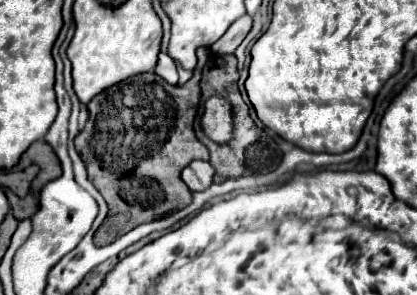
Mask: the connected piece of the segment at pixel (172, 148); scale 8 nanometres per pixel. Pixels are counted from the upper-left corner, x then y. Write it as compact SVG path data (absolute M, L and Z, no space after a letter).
M202 47L202 49L196 49L196 55L198 55L198 65L194 69L194 75L182 87L166 83L156 73L140 73L118 85L104 89L88 103L88 113L90 113L88 121L84 129L76 135L74 143L86 165L90 183L102 193L102 197L106 199L110 207L108 217L104 219L102 227L96 233L98 237L96 245L108 245L116 241L120 235L128 233L130 229L142 223L160 219L166 213L172 213L174 209L184 209L186 205L190 205L192 193L182 183L180 171L194 159L210 157L208 147L196 139L194 129L192 129L198 103L200 103L200 73L208 59L208 51Z

